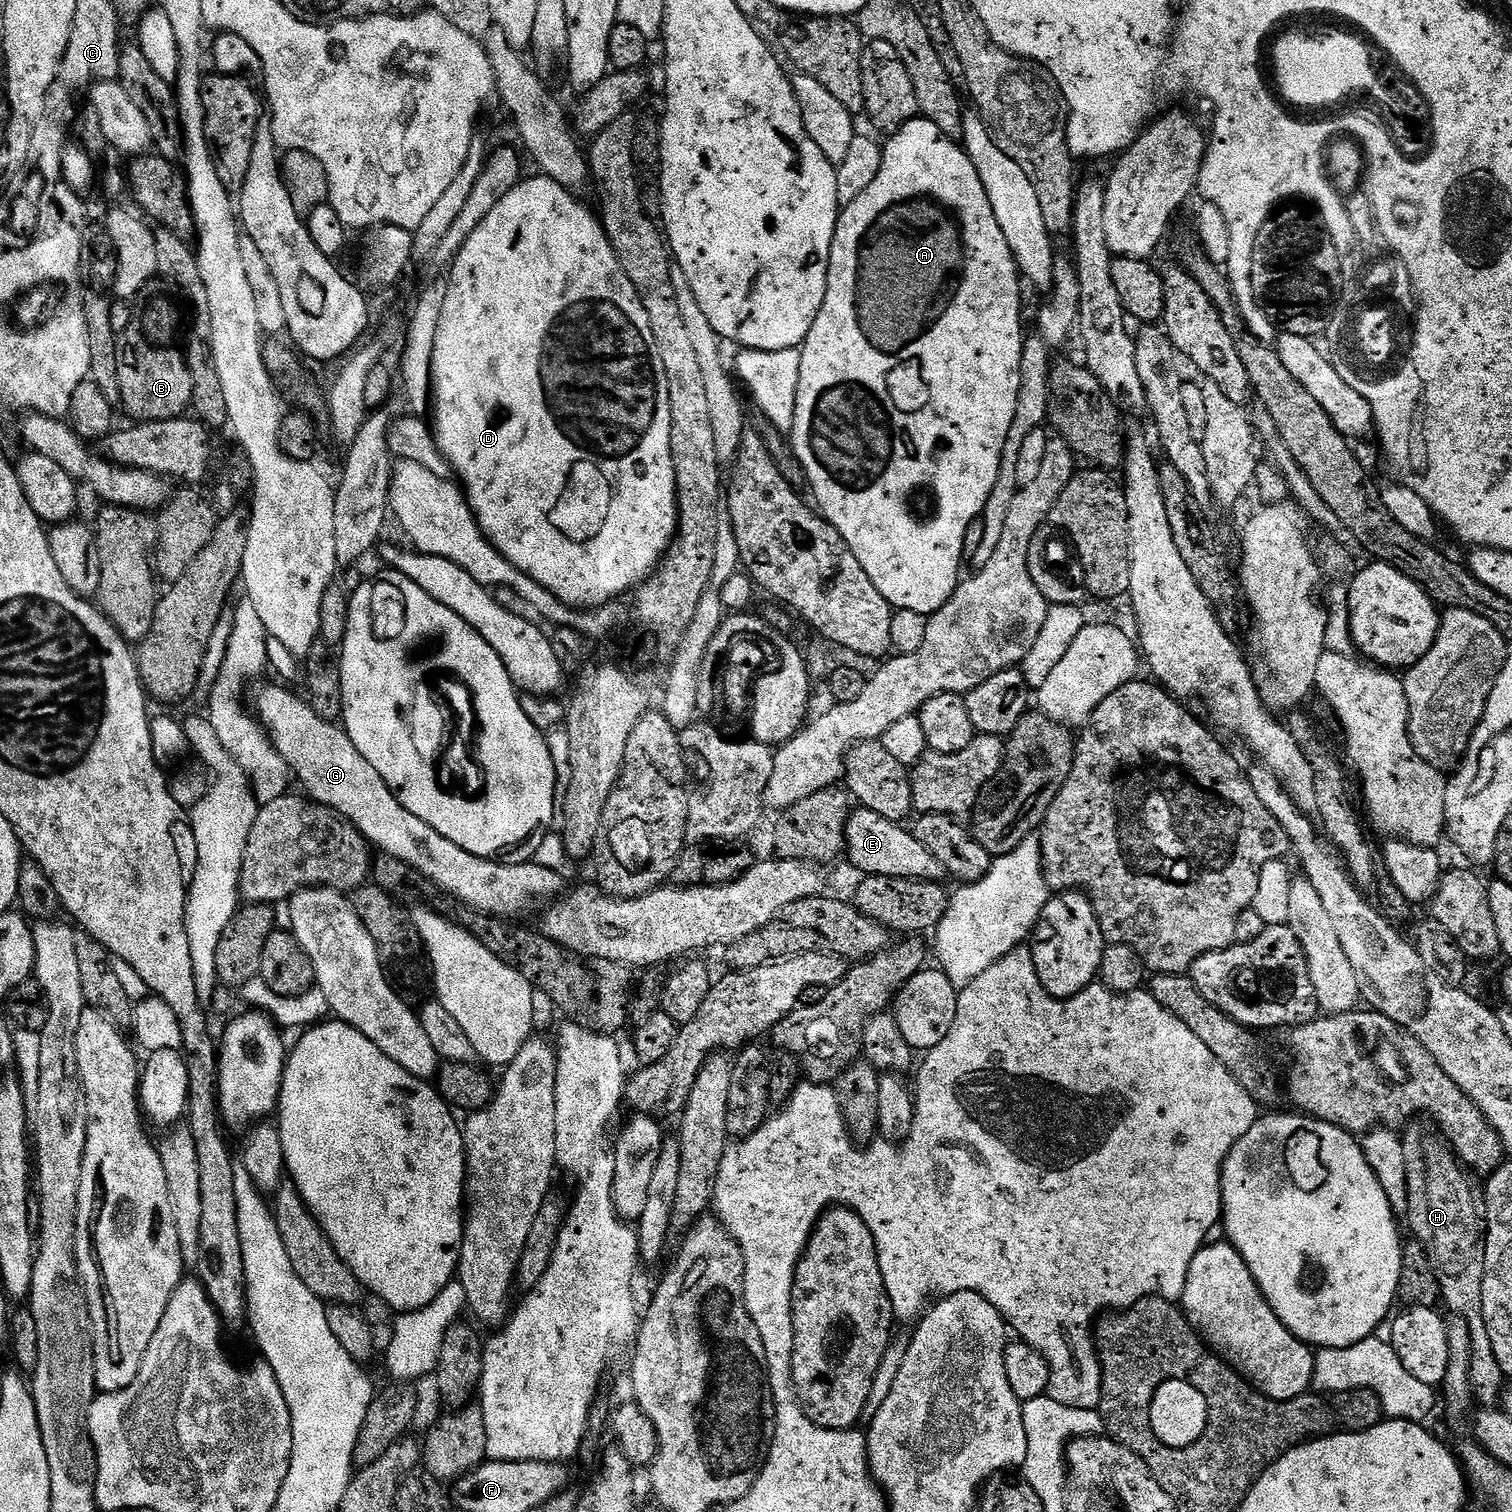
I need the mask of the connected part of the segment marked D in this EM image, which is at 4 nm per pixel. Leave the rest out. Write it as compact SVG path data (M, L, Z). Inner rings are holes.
M536 174L533 180L521 179L515 184L486 214L486 218L466 238L466 246L462 246L460 253L456 255L450 271L446 276L446 298L440 309L440 316L437 319L436 333L434 334L434 358L432 359L432 394L430 397L430 431L433 439L436 440L438 450L448 461L448 467L454 473L455 479L462 485L464 499L467 501L468 509L471 510L476 525L482 530L484 537L495 546L510 562L538 582L538 586L544 586L562 602L566 602L571 608L597 608L599 604L607 604L613 598L623 597L623 592L631 593L640 587L649 576L656 570L657 564L667 553L668 547L672 544L672 539L676 536L678 527L678 517L676 515L676 475L674 474L674 462L672 461L672 451L670 450L670 390L666 386L666 366L662 366L662 358L658 358L658 346L654 342L654 333L650 330L650 318L646 318L646 310L636 299L636 291L626 278L622 266L612 249L612 243L608 241L608 236L604 232L604 225L600 222L600 217L595 211L592 212L580 201L581 197L575 192L568 192L558 182L554 182L550 177L543 174Z

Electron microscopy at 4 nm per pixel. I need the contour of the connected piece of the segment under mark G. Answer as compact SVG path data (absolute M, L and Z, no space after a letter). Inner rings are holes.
M268 684L257 694L254 712L264 731L272 739L272 745L286 762L295 783L297 780L311 799L317 804L333 808L339 816L344 817L349 824L354 825L362 833L369 845L376 847L377 844L383 855L393 856L406 866L410 866L419 876L423 876L429 884L446 893L447 896L453 896L461 904L467 904L469 908L475 908L477 912L484 912L488 916L520 918L520 915L527 910L528 904L536 904L539 900L551 901L565 891L563 878L554 869L547 868L544 864L536 864L537 862L513 864L483 860L454 846L454 842L442 838L442 834L426 826L422 818L414 818L414 814L410 814L410 810L403 808L395 794L388 789L382 774L378 774L378 770L374 770L374 766L362 757L343 727L336 725L333 721L318 718L318 714L314 714L307 699L300 697L299 700L294 693L287 692L276 684Z

